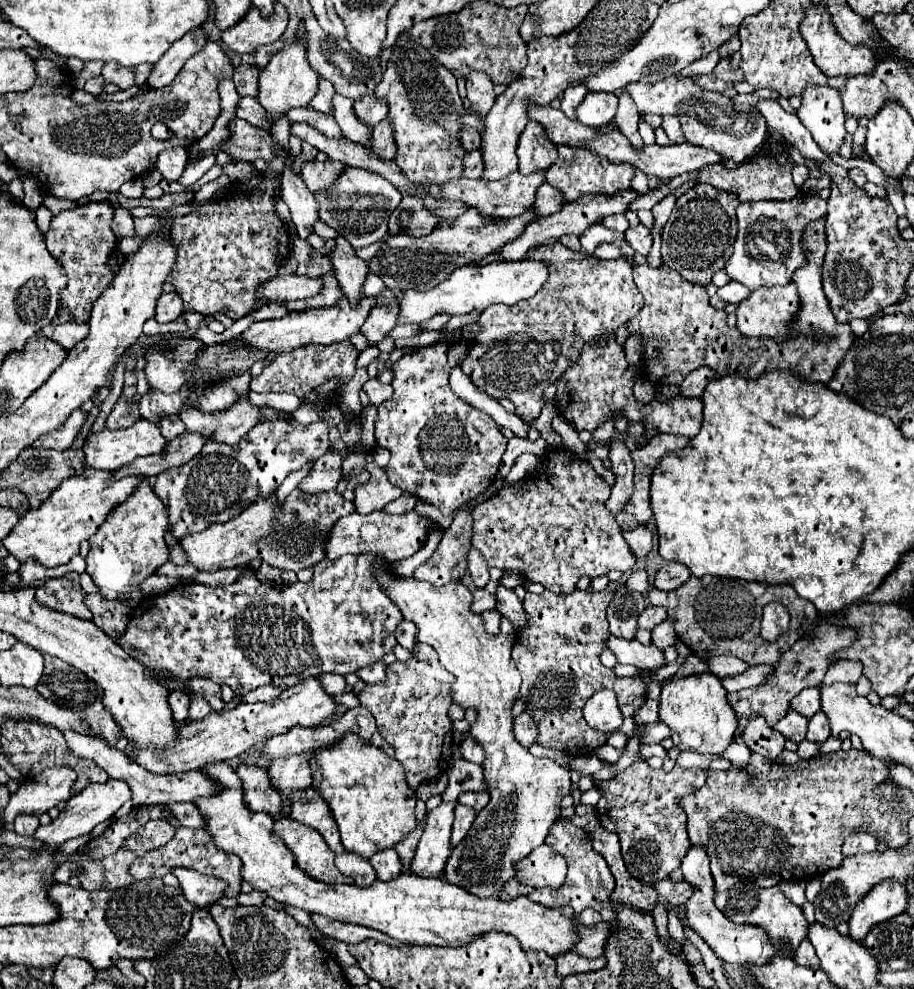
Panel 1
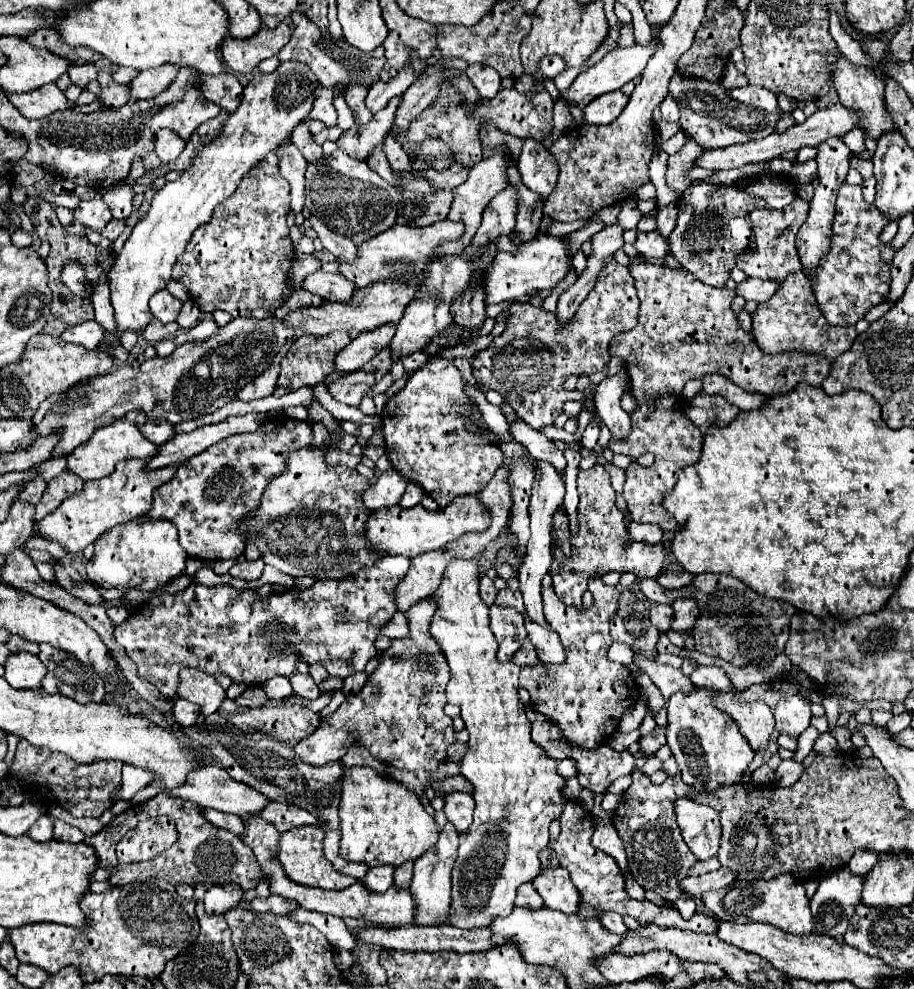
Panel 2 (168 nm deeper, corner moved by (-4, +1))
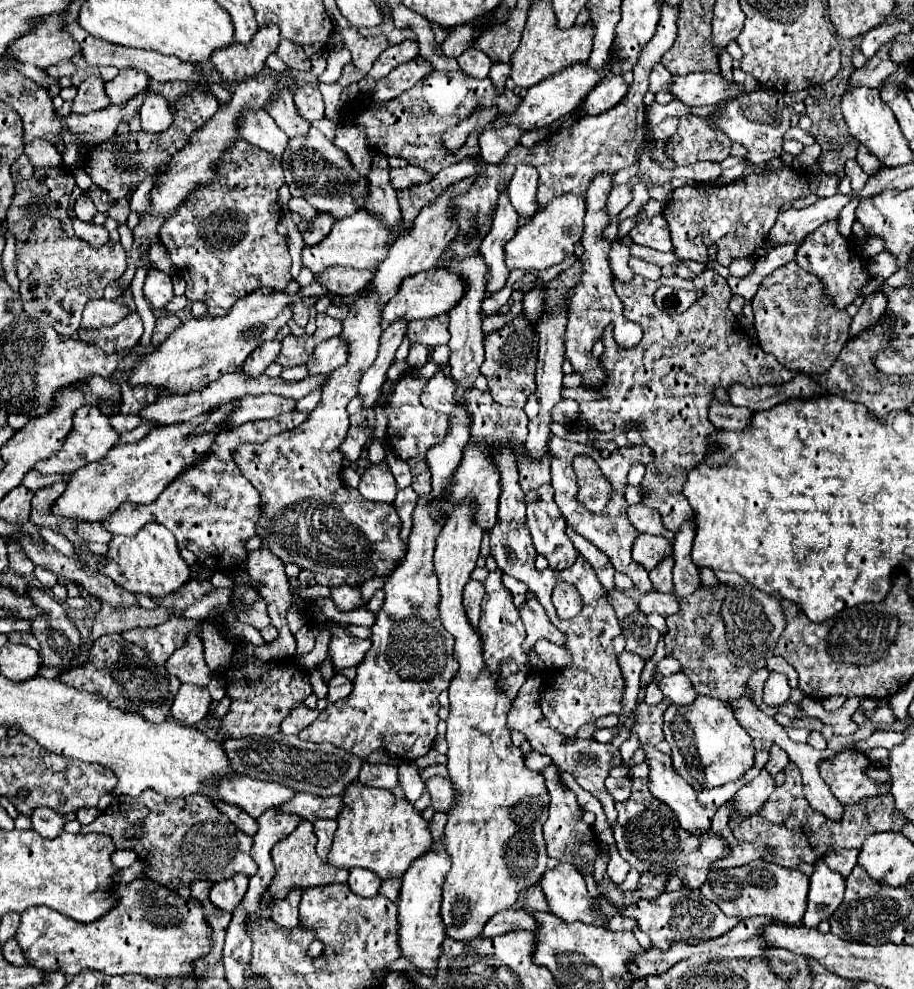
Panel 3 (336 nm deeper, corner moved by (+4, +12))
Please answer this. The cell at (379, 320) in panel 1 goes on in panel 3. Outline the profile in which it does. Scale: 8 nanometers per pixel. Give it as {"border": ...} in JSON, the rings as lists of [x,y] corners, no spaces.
{"border":[[[332,337],[322,345],[318,345],[318,349],[314,349],[314,355],[306,363],[306,367],[310,369],[310,375],[318,373],[330,375],[338,367],[346,365],[346,361],[348,361],[348,343],[342,337]]]}

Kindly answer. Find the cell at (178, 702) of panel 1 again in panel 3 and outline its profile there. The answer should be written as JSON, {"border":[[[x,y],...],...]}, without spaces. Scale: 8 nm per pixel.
{"border":[[[182,685],[170,707],[170,717],[184,725],[196,725],[208,713],[210,701],[212,697],[206,689],[198,689],[194,685]]]}

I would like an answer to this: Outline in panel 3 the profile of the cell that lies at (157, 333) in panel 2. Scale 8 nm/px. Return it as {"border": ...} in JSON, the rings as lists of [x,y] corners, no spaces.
{"border":[[[132,311],[112,327],[102,327],[102,329],[92,329],[92,331],[78,331],[78,335],[86,343],[94,343],[100,349],[104,349],[106,353],[114,353],[114,351],[134,347],[142,337],[142,331],[144,331],[142,317],[136,311]]]}

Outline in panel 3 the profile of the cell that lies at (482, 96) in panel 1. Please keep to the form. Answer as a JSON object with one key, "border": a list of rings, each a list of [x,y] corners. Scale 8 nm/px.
{"border":[[[474,47],[466,49],[456,61],[460,63],[464,73],[468,73],[470,77],[476,77],[476,79],[488,77],[488,71],[490,71],[490,65],[492,65],[490,57],[486,53],[482,53],[480,49],[474,49]]]}

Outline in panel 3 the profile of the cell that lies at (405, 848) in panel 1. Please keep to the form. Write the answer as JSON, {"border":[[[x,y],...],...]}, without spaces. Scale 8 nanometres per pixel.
{"border":[[[394,877],[394,879],[382,881],[382,885],[380,885],[380,893],[382,893],[384,897],[396,901],[396,899],[398,899],[398,893],[400,893],[400,883],[402,883],[400,879],[402,879],[402,877]]]}

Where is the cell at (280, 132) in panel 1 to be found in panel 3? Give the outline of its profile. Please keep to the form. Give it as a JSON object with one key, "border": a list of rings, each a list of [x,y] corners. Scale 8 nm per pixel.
{"border":[[[238,141],[218,163],[218,175],[210,185],[204,185],[162,225],[160,241],[164,243],[172,263],[178,273],[186,279],[186,297],[188,301],[204,301],[208,305],[210,315],[226,315],[234,303],[258,289],[282,291],[290,275],[290,253],[286,245],[286,237],[282,237],[276,227],[280,221],[280,205],[278,205],[278,189],[284,185],[284,169],[282,163],[270,153],[248,141]]]}

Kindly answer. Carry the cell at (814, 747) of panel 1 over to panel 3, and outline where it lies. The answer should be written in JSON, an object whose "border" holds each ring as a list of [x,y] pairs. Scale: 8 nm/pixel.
{"border":[[[764,767],[756,779],[746,783],[736,795],[734,795],[734,807],[740,815],[754,815],[770,797],[774,791],[776,781]]]}

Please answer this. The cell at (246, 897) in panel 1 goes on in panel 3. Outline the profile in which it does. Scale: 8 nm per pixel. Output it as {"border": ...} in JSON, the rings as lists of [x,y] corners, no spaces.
{"border":[[[290,889],[290,893],[284,899],[272,899],[268,903],[272,919],[286,929],[300,925],[300,921],[298,921],[298,901],[300,901],[300,897],[302,897],[302,891]]]}

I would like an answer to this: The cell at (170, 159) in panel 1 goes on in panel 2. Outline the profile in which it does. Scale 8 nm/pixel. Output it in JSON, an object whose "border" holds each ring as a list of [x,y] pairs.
{"border":[[[160,128],[154,134],[154,152],[158,154],[158,158],[162,162],[172,162],[178,158],[178,154],[184,150],[186,142],[172,130],[168,128]]]}

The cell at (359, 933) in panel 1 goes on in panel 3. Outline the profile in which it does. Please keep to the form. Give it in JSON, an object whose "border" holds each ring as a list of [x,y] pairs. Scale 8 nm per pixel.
{"border":[[[508,909],[496,913],[482,929],[480,937],[498,937],[514,929],[536,929],[536,921],[530,913],[522,909]]]}

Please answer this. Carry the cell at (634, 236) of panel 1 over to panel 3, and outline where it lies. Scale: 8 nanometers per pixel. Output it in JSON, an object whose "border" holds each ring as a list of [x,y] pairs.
{"border":[[[652,217],[652,219],[642,219],[632,231],[630,237],[638,245],[652,247],[656,251],[672,251],[672,241],[670,241],[670,229],[666,225],[664,217]]]}

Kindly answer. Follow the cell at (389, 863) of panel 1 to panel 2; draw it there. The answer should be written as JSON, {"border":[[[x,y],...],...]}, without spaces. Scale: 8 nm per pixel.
{"border":[[[378,866],[378,868],[370,868],[366,876],[362,876],[360,884],[364,884],[372,892],[386,892],[394,884],[392,876],[394,876],[394,868]]]}

